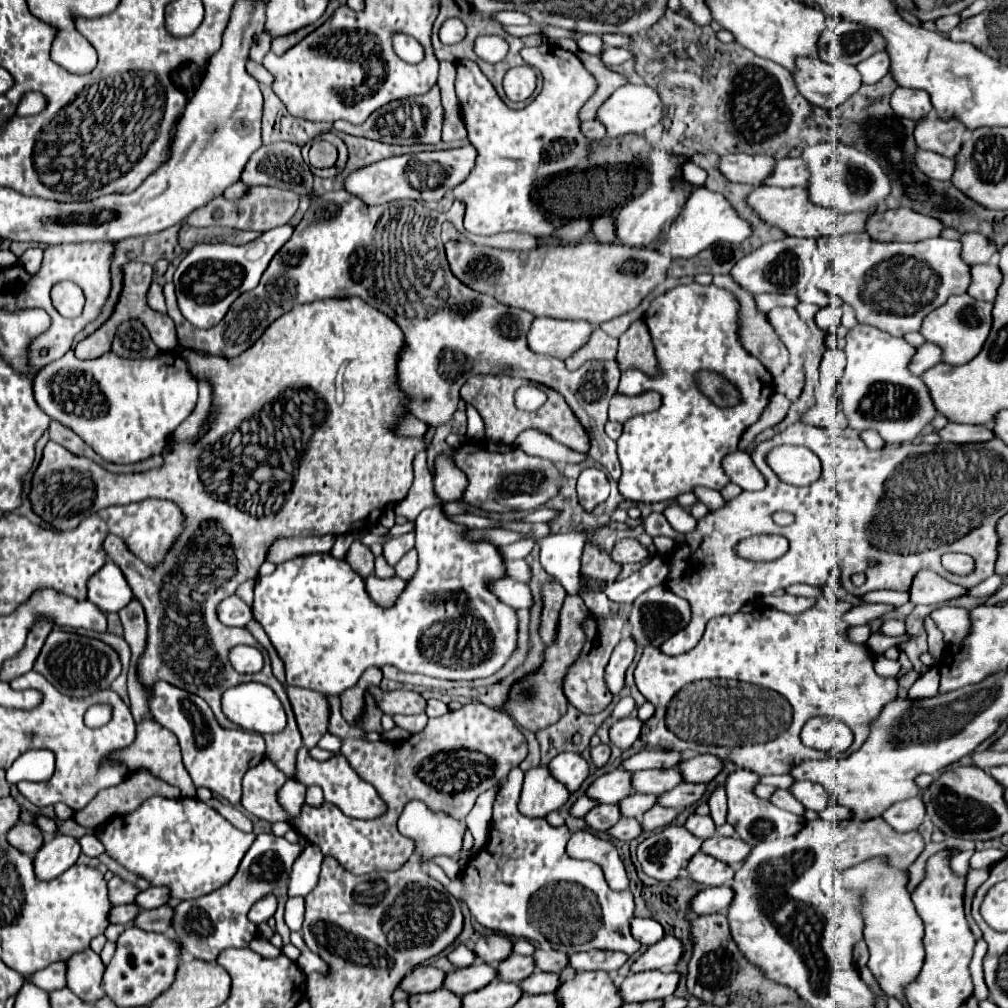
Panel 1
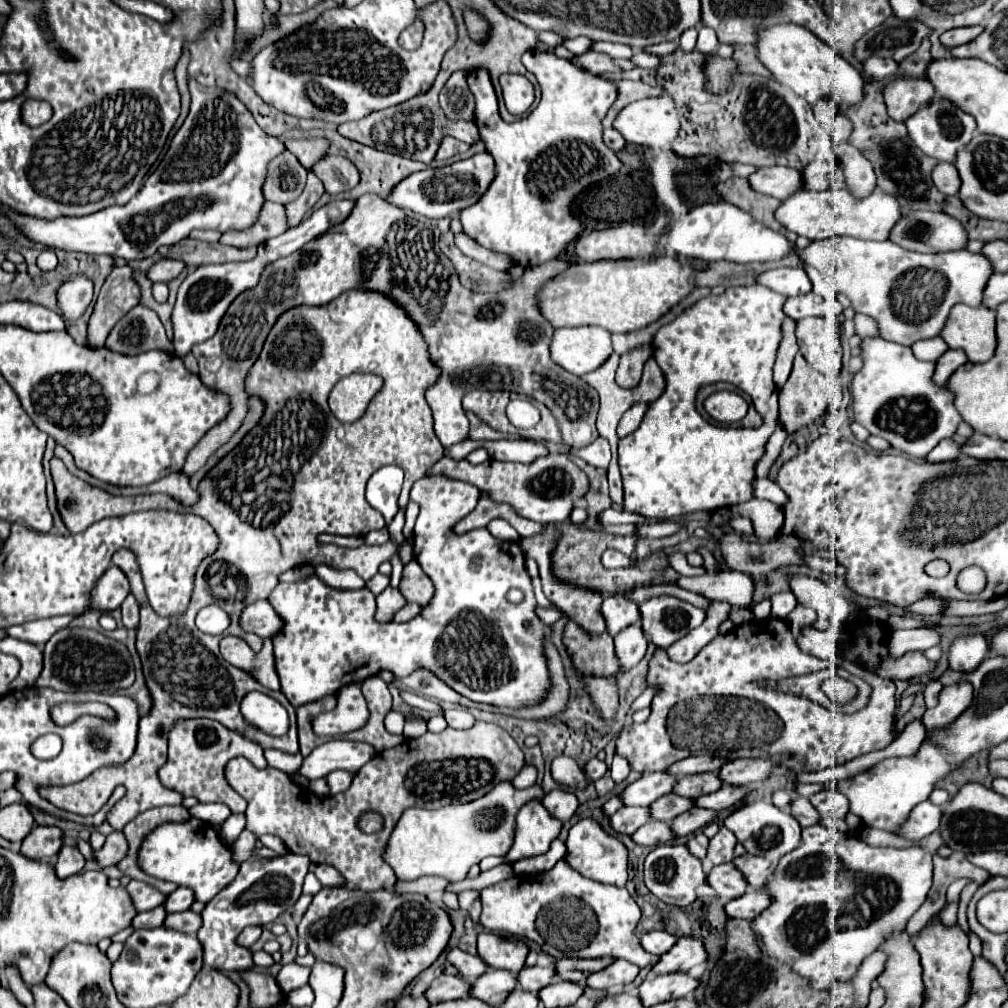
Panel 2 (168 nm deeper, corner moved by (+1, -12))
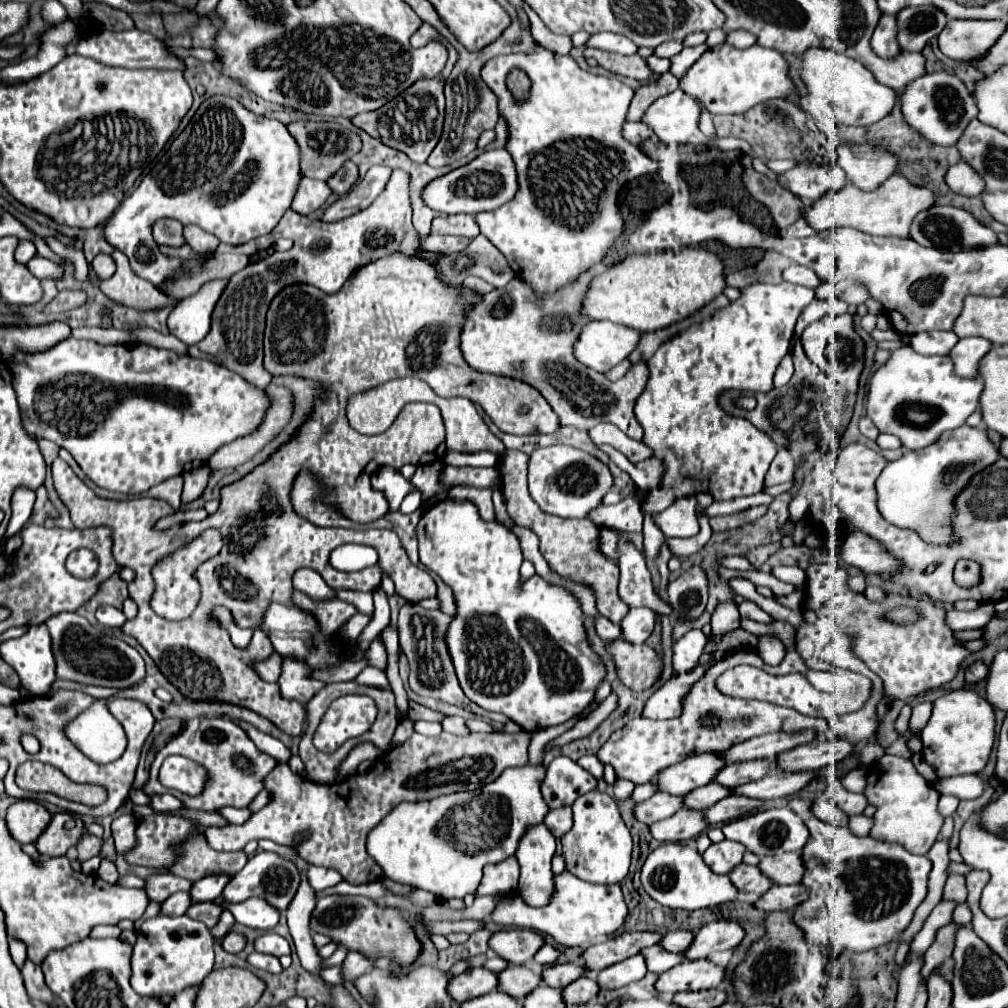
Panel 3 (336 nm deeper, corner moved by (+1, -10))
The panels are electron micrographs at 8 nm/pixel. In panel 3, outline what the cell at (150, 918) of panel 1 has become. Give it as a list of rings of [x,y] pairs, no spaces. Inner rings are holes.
[[[208,901],[208,903],[194,903],[194,905],[186,911],[186,915],[188,915],[190,919],[204,923],[208,929],[214,927],[214,923],[218,921],[218,915],[220,915],[220,913],[222,913],[222,907],[210,903],[210,901]]]

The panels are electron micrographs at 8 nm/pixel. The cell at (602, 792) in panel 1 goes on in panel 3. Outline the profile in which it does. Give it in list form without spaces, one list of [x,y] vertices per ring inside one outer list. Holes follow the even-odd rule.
[[[700,753],[676,763],[674,767],[662,769],[650,783],[654,783],[662,793],[684,795],[686,791],[710,783],[724,765],[726,761],[716,753]]]

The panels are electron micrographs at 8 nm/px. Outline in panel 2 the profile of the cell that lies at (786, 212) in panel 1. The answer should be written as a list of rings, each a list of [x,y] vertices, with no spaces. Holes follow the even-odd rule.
[[[826,189],[826,191],[802,191],[794,193],[776,209],[776,219],[796,235],[804,235],[810,241],[828,239],[834,235],[850,235],[856,239],[870,241],[886,241],[890,237],[890,229],[900,221],[902,211],[896,197],[882,189],[874,189],[870,197],[856,199],[848,189]]]

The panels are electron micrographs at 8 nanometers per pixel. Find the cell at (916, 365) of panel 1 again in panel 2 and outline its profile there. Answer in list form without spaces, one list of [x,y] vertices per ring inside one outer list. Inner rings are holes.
[[[948,349],[938,361],[936,361],[936,373],[934,373],[934,383],[936,385],[946,385],[950,375],[966,363],[966,353],[962,349]]]

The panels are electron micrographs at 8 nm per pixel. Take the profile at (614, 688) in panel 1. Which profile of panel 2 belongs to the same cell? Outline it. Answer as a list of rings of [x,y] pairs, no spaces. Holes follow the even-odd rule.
[[[634,623],[614,635],[614,645],[616,645],[616,655],[620,659],[622,673],[624,673],[624,671],[632,669],[644,657],[648,641],[642,633],[640,623]]]

